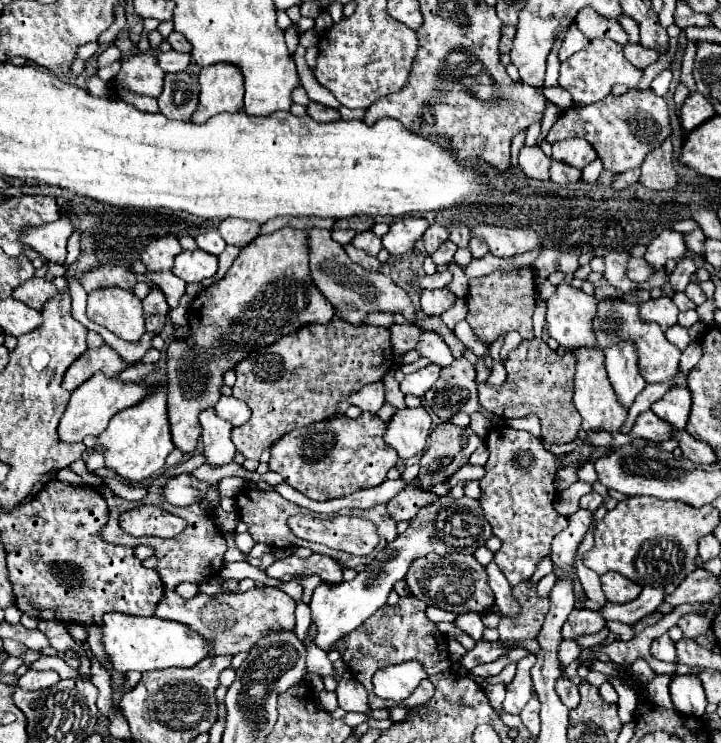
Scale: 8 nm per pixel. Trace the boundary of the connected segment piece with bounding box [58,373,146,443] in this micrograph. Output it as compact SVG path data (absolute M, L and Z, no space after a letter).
M102 373L92 375L86 383L82 383L70 397L70 403L60 419L58 425L58 435L62 441L68 443L76 443L82 441L86 435L100 435L104 433L110 417L120 411L126 409L134 403L138 403L146 393L146 387L142 383L124 383L124 381L116 381L112 377L106 377Z

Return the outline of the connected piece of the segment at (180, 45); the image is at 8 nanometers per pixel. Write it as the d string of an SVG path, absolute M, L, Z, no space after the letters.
M172 31L166 41L168 41L168 43L172 45L172 49L176 49L176 51L190 51L190 49L192 49L190 43L188 43L188 39L186 39L184 35L180 35L178 31Z

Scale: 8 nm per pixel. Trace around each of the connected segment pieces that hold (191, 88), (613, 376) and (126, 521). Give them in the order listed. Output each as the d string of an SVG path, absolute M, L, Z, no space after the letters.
M186 71L166 73L164 89L158 97L160 113L168 119L188 121L198 105L198 87L192 83Z
M630 339L618 341L604 349L606 355L606 371L608 379L624 407L630 407L636 395L644 389L646 381L640 373L638 365L638 351Z
M142 505L130 509L120 515L120 529L134 537L172 537L178 535L186 527L186 521L156 507L156 505Z

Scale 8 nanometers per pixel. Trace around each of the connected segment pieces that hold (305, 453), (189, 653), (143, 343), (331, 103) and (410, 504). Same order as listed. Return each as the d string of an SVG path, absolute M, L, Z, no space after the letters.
M362 413L358 419L334 417L310 427L290 431L270 449L270 469L280 473L296 491L314 501L346 497L354 491L376 487L386 479L388 469L398 461L398 453L384 443L386 423L374 413Z
M106 613L102 621L104 647L114 663L114 669L128 671L154 671L170 667L194 667L210 655L210 641L200 637L198 631L184 623L160 619L160 617L138 617L126 613Z
M92 321L92 325L90 325L90 329L96 331L96 333L100 333L100 335L104 337L106 345L108 345L108 347L114 347L114 351L116 351L128 365L140 363L142 357L144 357L144 353L150 349L150 339L152 339L150 333L146 333L138 343L128 343L128 341L116 337L116 335L114 335L112 331L108 331L106 327L96 325L94 321Z
M298 45L296 53L294 53L294 61L296 61L296 67L298 67L300 83L302 83L302 87L306 89L308 97L310 97L312 101L320 103L320 105L328 105L328 107L338 109L338 107L340 107L338 99L336 99L330 91L326 91L326 87L318 85L318 81L314 79L314 75L312 75L312 71L310 71L310 67L308 67L308 65L306 65L306 61L304 61L304 53L306 53L306 49L304 49L302 45Z
M406 487L394 499L390 499L390 513L408 513L408 521L428 503L438 501L436 493L426 493L418 487Z

